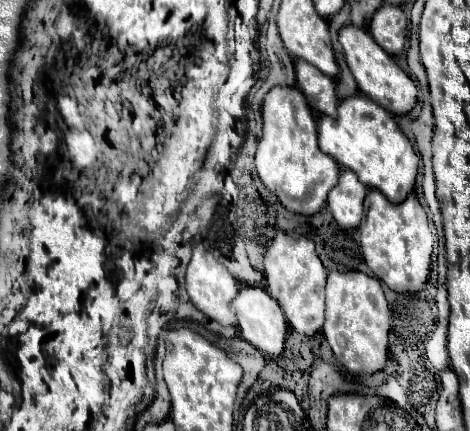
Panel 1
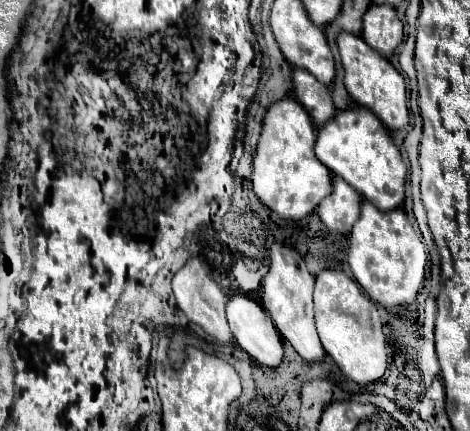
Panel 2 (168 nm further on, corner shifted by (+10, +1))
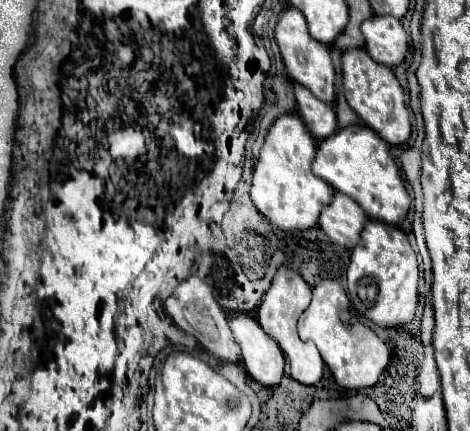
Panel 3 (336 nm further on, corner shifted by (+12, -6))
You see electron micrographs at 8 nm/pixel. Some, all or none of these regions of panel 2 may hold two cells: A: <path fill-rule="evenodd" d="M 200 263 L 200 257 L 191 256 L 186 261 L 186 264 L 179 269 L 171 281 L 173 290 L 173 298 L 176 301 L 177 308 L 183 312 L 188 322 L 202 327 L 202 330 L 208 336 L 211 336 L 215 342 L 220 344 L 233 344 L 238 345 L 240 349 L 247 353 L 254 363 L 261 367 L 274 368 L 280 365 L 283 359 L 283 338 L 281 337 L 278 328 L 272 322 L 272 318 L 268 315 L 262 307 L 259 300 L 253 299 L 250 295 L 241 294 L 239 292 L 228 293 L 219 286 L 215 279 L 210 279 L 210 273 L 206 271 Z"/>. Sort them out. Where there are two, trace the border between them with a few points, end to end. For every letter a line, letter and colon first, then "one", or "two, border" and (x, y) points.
A: two, border (229, 295), (224, 311), (234, 342)

